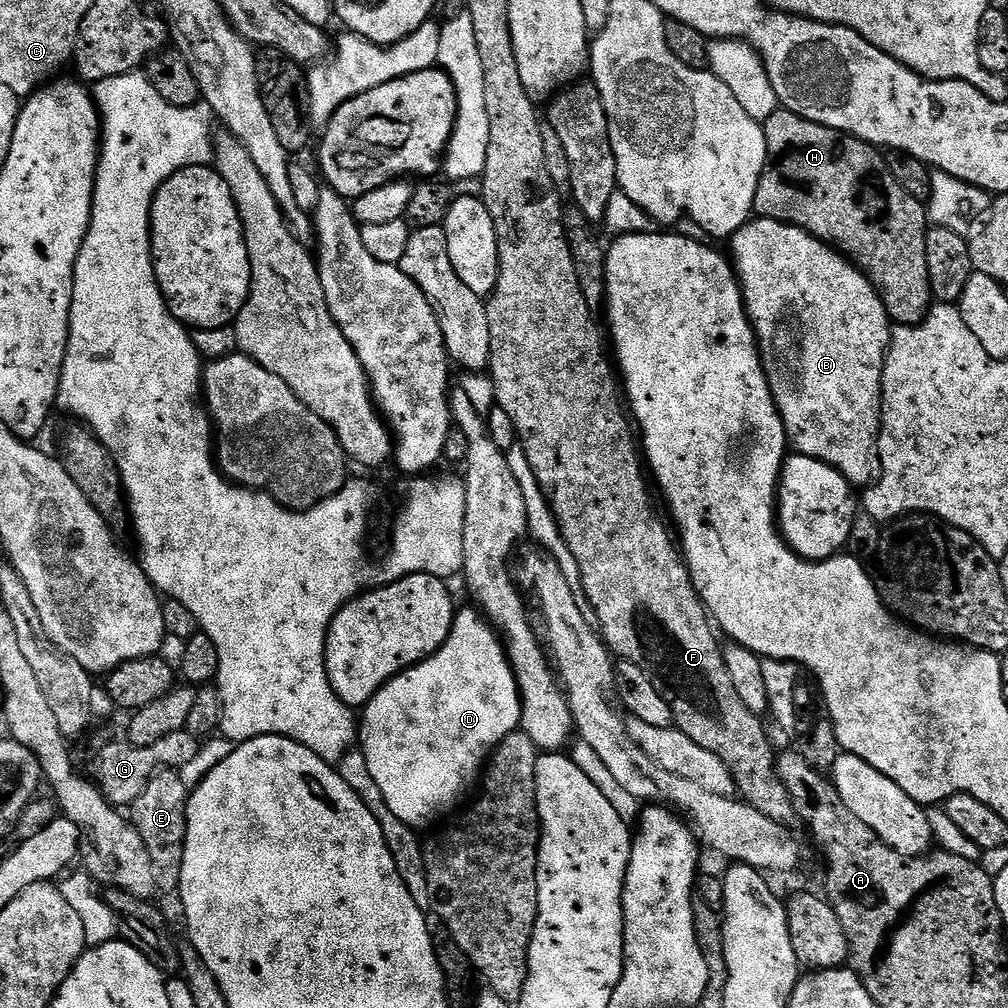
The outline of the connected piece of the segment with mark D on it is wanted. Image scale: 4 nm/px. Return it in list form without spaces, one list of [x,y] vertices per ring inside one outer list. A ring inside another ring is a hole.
[[[469,606],[455,613],[452,621],[452,629],[446,638],[444,645],[436,651],[435,654],[426,660],[421,660],[419,664],[398,676],[393,676],[388,683],[372,695],[371,700],[364,705],[362,709],[364,721],[358,724],[358,744],[364,753],[367,764],[370,766],[370,775],[374,777],[374,783],[377,784],[378,790],[382,790],[382,798],[386,798],[386,806],[398,818],[402,818],[404,824],[417,830],[423,830],[431,820],[436,820],[439,816],[444,816],[456,804],[456,799],[463,792],[468,792],[472,787],[477,787],[478,781],[482,776],[482,769],[489,759],[490,750],[495,749],[496,745],[506,738],[506,734],[517,731],[520,728],[520,691],[516,685],[516,679],[512,673],[512,667],[508,661],[508,653],[505,649],[503,639],[495,628],[489,624],[487,617],[483,612],[475,607]]]

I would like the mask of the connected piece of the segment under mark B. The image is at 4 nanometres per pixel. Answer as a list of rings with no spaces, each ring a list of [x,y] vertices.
[[[753,218],[731,236],[730,244],[732,244],[730,259],[736,269],[736,279],[740,282],[740,292],[744,296],[744,308],[748,312],[748,321],[752,324],[752,331],[756,334],[756,343],[760,349],[760,361],[764,367],[776,408],[784,423],[791,451],[829,464],[831,468],[842,473],[848,479],[848,483],[853,486],[875,484],[880,474],[880,455],[876,449],[876,443],[880,437],[882,370],[884,369],[884,356],[888,352],[888,343],[892,340],[888,311],[882,298],[876,293],[876,287],[868,281],[868,277],[851,260],[845,258],[836,249],[823,244],[809,232],[794,227],[793,224]]]

